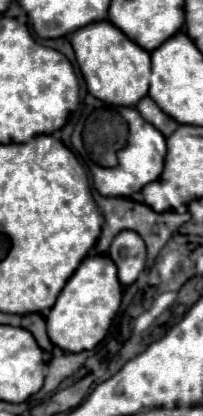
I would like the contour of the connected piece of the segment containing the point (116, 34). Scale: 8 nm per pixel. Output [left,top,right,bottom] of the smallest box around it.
[71,20,151,106]

